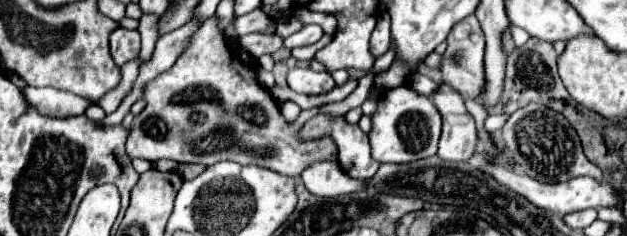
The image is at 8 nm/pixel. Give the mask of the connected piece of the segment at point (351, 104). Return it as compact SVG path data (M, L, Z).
M212 17L190 37L190 43L172 69L146 85L146 107L134 117L126 151L132 159L140 157L152 163L158 159L172 159L178 163L214 165L228 159L240 165L256 163L282 175L300 177L304 167L312 161L338 161L337 147L332 139L320 137L302 141L298 137L304 123L318 113L342 117L346 111L360 107L370 93L372 81L374 77L370 75L358 79L358 87L344 101L302 111L298 121L290 125L284 121L270 91L258 83L256 71L230 53L226 37L218 31L216 17Z

